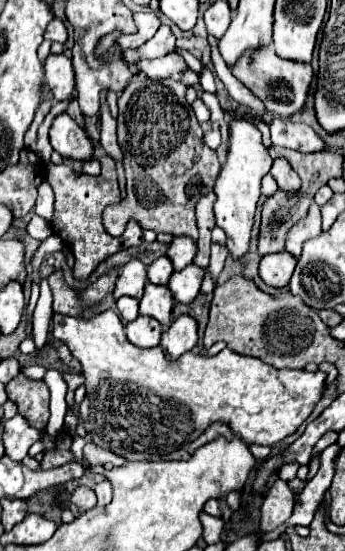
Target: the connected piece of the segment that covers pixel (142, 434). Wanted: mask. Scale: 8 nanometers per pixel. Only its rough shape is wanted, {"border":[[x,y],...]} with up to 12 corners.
{"border":[[110,309],[56,313],[90,441],[168,455],[214,421],[274,445],[324,371],[224,349],[168,361]]}

